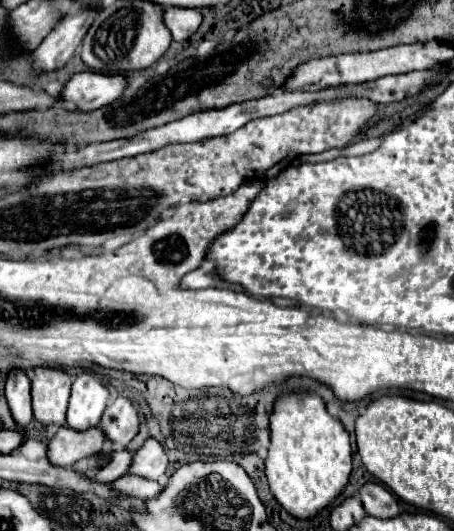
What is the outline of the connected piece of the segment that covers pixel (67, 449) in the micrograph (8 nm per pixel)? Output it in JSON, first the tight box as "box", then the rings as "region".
{"box":[47,427,107,465],"region":[[[61,427],[49,443],[47,457],[55,465],[73,465],[87,455],[99,453],[105,439],[107,437],[99,427],[89,427],[87,431]]]}

